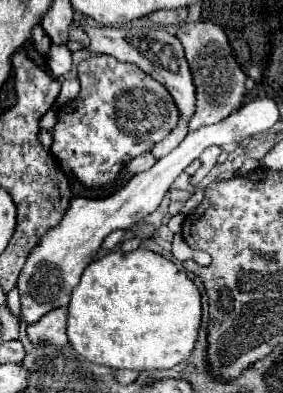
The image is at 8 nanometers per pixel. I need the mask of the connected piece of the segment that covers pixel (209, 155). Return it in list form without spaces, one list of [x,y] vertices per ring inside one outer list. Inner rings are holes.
[[[210,147],[210,149],[206,149],[206,151],[200,155],[202,167],[198,169],[198,173],[196,173],[194,177],[190,177],[190,185],[192,185],[192,187],[198,187],[198,183],[210,173],[210,169],[214,167],[218,155],[220,155],[220,149],[218,149],[218,147]]]

